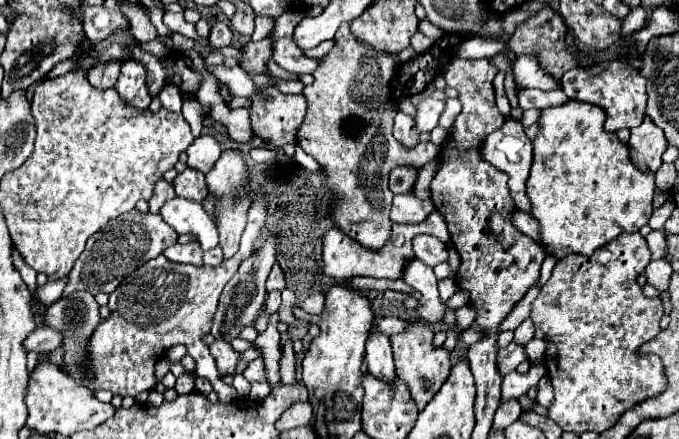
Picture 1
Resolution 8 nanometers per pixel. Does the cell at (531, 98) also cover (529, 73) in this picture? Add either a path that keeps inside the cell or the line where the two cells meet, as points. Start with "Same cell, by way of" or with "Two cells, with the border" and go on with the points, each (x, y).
Two cells, with the border (523, 88), (540, 89), (543, 91), (554, 91), (557, 90), (557, 88), (559, 87)

